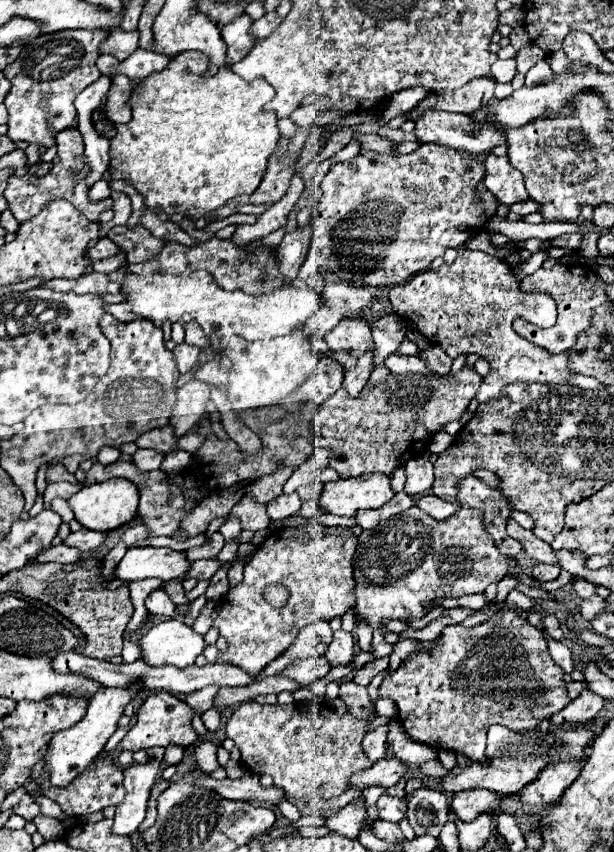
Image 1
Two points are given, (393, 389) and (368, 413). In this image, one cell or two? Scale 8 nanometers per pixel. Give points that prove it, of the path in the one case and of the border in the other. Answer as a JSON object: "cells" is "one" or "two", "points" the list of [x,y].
{"cells":"one","points":[[380,403]]}

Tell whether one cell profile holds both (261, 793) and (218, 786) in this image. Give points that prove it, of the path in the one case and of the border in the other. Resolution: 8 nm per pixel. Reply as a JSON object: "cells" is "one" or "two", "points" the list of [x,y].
{"cells":"one","points":[[239,793]]}

